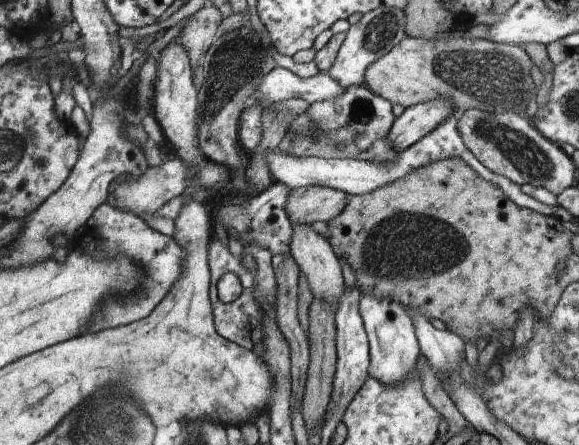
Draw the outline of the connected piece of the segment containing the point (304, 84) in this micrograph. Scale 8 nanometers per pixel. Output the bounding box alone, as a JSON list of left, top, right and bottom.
[251,66,345,107]

